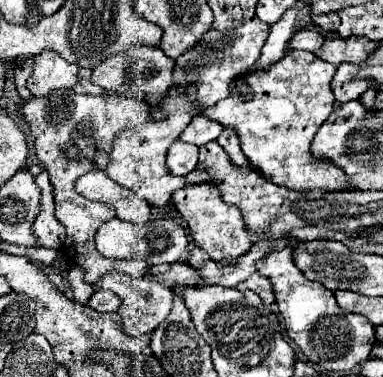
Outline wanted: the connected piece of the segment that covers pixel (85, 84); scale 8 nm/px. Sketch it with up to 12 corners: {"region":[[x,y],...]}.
{"region":[[80,69],[74,91],[86,95],[106,95],[92,85],[90,69]]}

